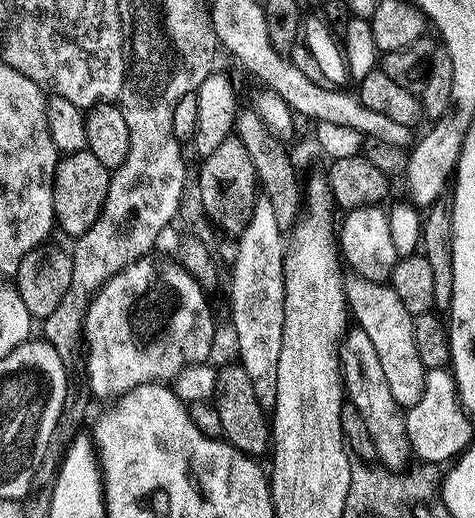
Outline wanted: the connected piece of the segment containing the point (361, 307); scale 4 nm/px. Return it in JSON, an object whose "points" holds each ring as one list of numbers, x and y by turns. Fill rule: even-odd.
{"points":[[356,275,355,280,351,278,344,279,343,292,347,296,347,308,355,315,354,323,361,330,365,330,365,334,369,334,369,342,373,342,373,350,377,350,377,358,381,362,381,370,385,374,385,382,389,384,389,390,393,394,396,405,400,409,409,410,424,394,425,383,423,384,423,375,425,369,417,354,417,346,415,342,415,333,417,331,416,321,413,319,412,313,405,310,405,306,394,290,386,283,380,282,375,278]]}

